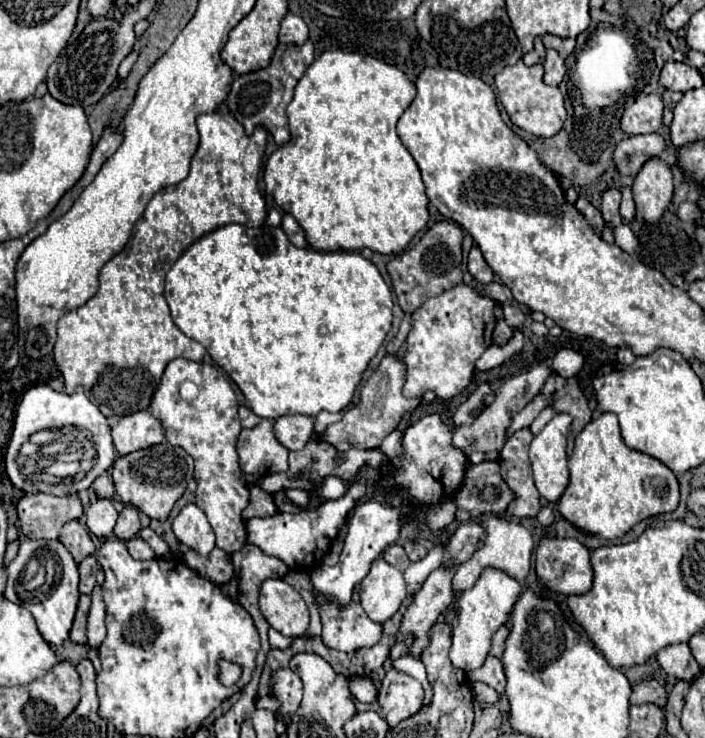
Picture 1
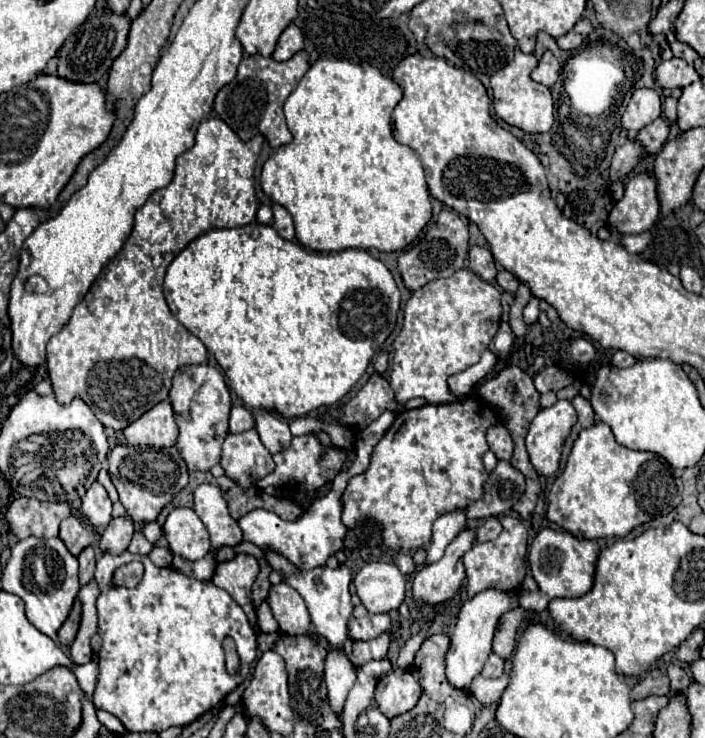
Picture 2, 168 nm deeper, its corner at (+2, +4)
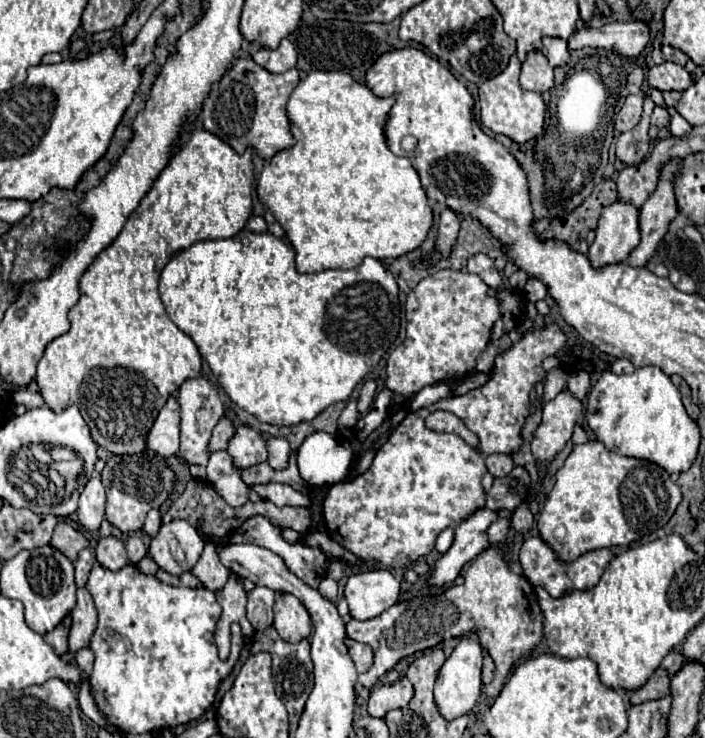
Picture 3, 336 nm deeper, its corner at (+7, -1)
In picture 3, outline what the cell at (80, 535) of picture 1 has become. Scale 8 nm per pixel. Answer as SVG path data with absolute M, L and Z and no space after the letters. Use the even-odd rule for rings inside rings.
M60 522L60 524L56 526L56 530L54 530L54 536L52 536L52 540L50 540L50 546L52 546L52 548L58 548L64 556L68 556L68 558L74 562L76 556L78 556L78 552L80 552L82 548L88 548L88 540L84 538L82 532L74 530L70 524Z

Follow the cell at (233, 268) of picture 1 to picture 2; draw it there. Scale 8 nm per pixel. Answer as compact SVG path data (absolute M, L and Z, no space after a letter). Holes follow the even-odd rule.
M249 223L243 227L233 227L233 229L211 229L197 239L193 239L169 265L165 273L165 285L163 293L167 299L167 305L175 319L195 337L203 341L203 345L215 355L217 363L229 377L229 387L237 393L237 397L249 405L249 407L261 407L267 411L277 411L285 419L295 419L303 417L305 413L311 413L315 409L329 407L343 399L353 385L359 381L359 377L367 371L367 365L371 357L375 355L377 339L379 345L385 343L385 339L391 335L395 323L397 323L397 313L399 313L399 289L389 273L389 269L375 257L371 257L365 249L345 249L341 253L317 253L317 251L307 251L303 245L297 241L287 241L283 239L271 225L261 225L261 223ZM355 295L359 295L359 327L355 325L355 315L353 315L353 301Z

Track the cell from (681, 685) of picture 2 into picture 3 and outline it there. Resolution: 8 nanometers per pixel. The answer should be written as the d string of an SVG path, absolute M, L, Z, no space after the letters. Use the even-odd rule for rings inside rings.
M670 650L668 656L662 660L662 668L666 668L670 676L674 676L682 668L682 664L684 664L684 656L678 650Z

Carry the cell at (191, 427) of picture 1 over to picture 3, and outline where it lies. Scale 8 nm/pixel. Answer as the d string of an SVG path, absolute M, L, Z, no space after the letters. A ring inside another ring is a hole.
M194 378L186 380L178 390L178 402L180 402L180 416L182 416L182 432L180 432L180 452L178 456L192 464L208 464L208 440L212 434L212 428L218 424L218 420L224 416L224 404L220 400L220 394L212 382L206 378Z

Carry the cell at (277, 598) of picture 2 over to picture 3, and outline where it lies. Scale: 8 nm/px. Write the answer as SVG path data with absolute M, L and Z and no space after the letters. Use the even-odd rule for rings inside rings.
M278 594L274 602L274 628L282 640L296 644L312 634L312 620L296 596Z

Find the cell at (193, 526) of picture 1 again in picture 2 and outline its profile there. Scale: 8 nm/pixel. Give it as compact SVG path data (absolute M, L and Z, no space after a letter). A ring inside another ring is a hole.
M191 507L173 509L163 525L163 535L169 543L169 549L189 561L205 557L211 549L209 533Z

